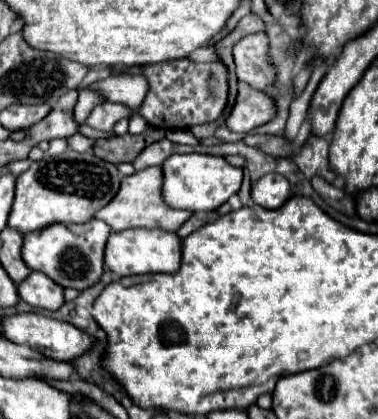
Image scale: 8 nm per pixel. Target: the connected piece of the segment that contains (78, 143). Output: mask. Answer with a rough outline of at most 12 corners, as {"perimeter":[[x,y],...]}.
{"perimeter":[[76,133],[66,139],[74,151],[90,151],[92,139]]}

